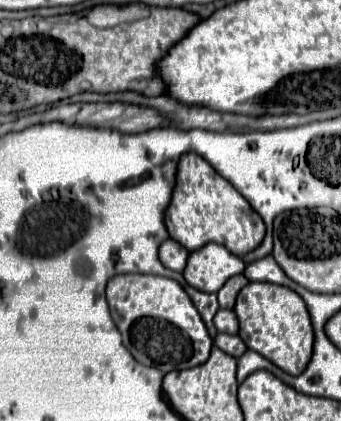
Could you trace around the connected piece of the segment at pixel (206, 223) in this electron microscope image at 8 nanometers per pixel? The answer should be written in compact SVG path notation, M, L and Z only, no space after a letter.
M184 154L178 162L176 186L164 222L170 238L190 252L216 242L226 246L232 254L244 256L258 248L266 234L262 218L252 210L246 198L198 154Z

